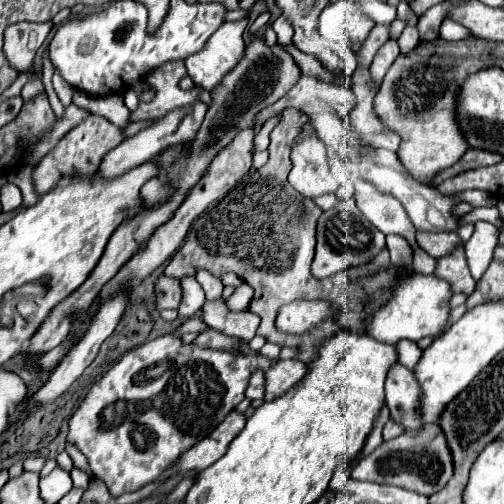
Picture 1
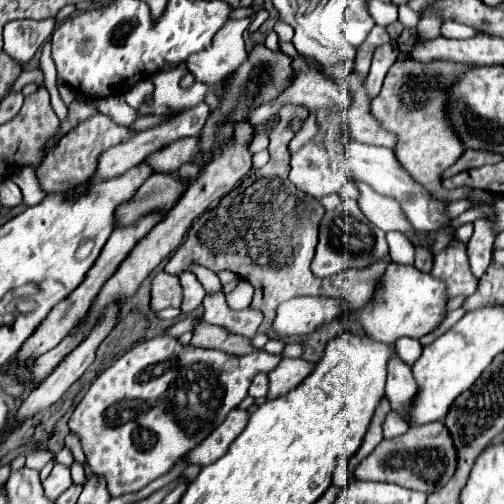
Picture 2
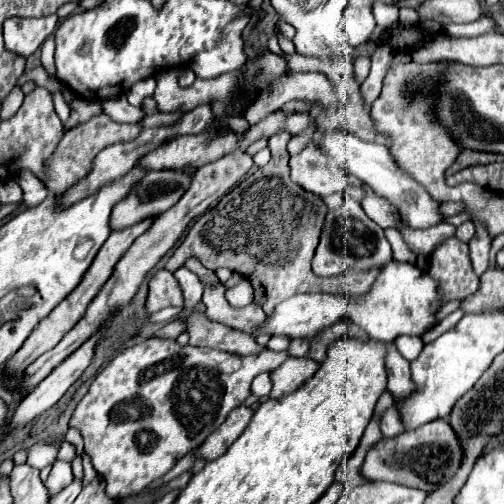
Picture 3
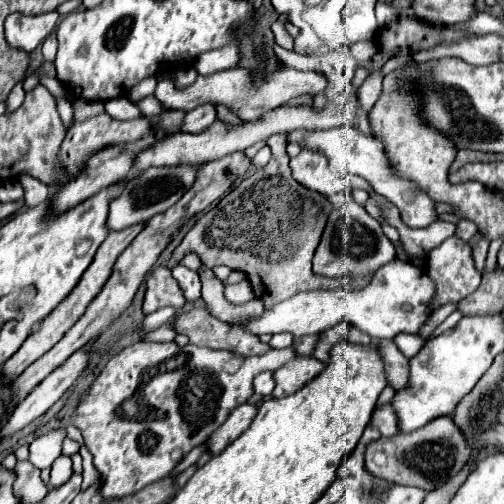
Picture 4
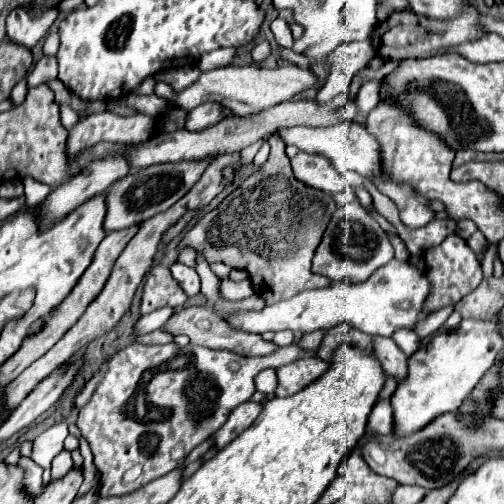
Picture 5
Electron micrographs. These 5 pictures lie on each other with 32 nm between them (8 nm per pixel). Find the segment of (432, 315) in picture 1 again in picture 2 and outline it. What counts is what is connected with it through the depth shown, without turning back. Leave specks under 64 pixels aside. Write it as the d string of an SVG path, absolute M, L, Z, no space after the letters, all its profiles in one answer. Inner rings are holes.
M390 264L382 276L384 280L378 286L380 294L374 296L374 306L366 304L358 314L358 320L370 338L384 344L394 344L402 336L418 340L434 332L444 322L448 296L444 296L444 284L440 284L440 280L418 272L414 266L400 264Z

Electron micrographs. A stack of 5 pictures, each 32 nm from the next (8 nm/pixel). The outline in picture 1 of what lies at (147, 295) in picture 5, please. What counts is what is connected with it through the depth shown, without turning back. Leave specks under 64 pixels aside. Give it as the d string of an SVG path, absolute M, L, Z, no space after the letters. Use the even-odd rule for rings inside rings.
M160 276L156 282L156 306L158 310L176 310L182 300L182 288L176 278Z

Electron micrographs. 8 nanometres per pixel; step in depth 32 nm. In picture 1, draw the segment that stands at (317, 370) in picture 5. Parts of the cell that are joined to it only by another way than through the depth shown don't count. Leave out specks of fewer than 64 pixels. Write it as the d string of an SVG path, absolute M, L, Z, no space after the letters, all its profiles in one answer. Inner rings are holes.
M278 360L264 372L264 400L274 400L288 392L306 374L306 364L298 360Z

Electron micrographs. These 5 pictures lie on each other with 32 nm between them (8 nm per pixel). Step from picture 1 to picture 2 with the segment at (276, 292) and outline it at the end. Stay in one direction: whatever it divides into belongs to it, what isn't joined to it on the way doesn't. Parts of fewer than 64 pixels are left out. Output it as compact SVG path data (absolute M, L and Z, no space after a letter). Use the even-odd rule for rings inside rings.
M286 104L280 110L280 124L270 132L270 160L266 166L260 168L244 182L234 188L230 194L226 194L220 204L208 212L204 212L188 230L186 240L182 246L174 252L174 256L168 260L164 272L172 276L180 276L180 272L190 270L190 264L200 264L214 274L222 270L236 272L240 278L250 282L254 286L254 302L252 308L260 310L264 314L264 320L258 328L260 334L266 334L268 338L282 340L284 344L300 342L304 346L302 358L308 362L316 362L322 356L324 344L338 334L346 332L346 324L340 320L332 320L332 324L326 324L324 328L316 328L312 336L280 336L272 332L272 316L276 316L276 308L290 300L292 296L332 296L340 298L346 304L346 312L356 312L370 298L370 290L374 286L372 280L376 280L386 266L390 264L390 258L378 260L376 264L370 264L368 268L356 270L356 278L348 274L332 276L332 278L316 278L310 272L310 262L314 258L314 248L318 242L318 224L324 214L324 208L318 200L306 196L300 192L292 182L288 180L290 170L290 150L288 144L294 138L292 128L288 128L288 120L306 120L309 112L302 106Z

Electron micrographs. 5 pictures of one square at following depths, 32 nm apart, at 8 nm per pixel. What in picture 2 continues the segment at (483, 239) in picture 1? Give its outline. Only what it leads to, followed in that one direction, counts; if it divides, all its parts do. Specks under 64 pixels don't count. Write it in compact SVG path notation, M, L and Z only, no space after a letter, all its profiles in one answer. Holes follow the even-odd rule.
M476 220L474 222L474 234L472 234L470 242L466 244L470 270L476 278L480 278L486 272L488 264L492 262L494 240L496 240L496 232L492 230L490 222L488 220Z

